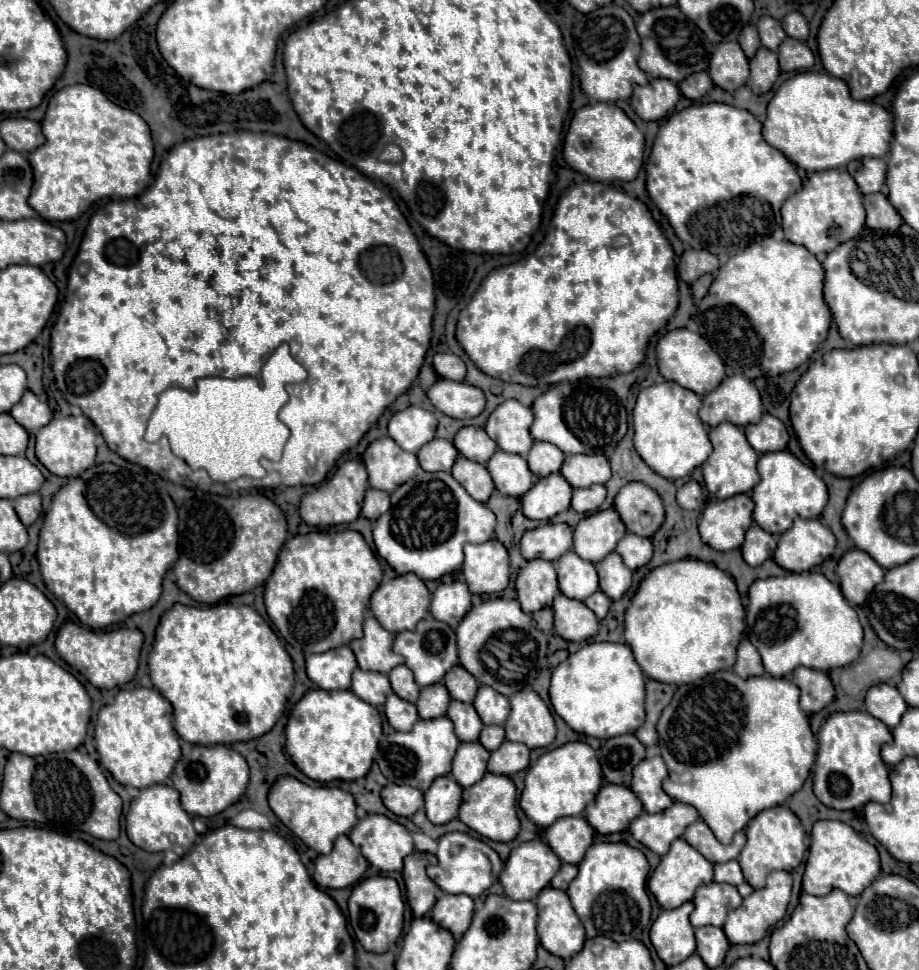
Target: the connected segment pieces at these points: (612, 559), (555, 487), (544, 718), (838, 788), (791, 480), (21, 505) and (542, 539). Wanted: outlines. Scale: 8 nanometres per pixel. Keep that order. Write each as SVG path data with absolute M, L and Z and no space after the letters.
M612 552L604 560L596 562L598 576L600 576L600 588L610 596L610 600L622 598L622 594L632 584L632 570L622 562L622 558Z
M554 472L546 478L540 478L530 492L522 496L522 512L532 520L548 520L570 508L572 486L568 480Z
M534 690L516 692L510 698L512 712L504 724L506 740L522 742L528 748L550 746L556 738L556 724L550 708Z
M834 712L822 724L818 732L818 754L816 754L816 762L812 768L816 798L828 808L836 808L836 810L860 810L868 802L886 804L886 800L890 800L892 788L890 788L888 768L880 758L880 748L882 744L890 740L892 740L890 728L882 720L870 716L868 712Z
M780 450L780 452L760 454L758 472L760 472L760 482L752 490L752 500L756 504L754 522L760 528L766 528L770 534L782 534L784 530L792 528L794 516L820 518L828 502L826 484L820 476L814 474L810 466L800 462L792 452Z
M38 492L26 494L26 496L18 496L18 500L14 500L14 510L18 514L18 518L22 520L24 526L30 526L32 522L38 520L40 512L42 512L42 500Z
M546 524L524 532L522 536L522 556L526 560L544 558L558 560L558 556L572 550L572 528L568 524Z

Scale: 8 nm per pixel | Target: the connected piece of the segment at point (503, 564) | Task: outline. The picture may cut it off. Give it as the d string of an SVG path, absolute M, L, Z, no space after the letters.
M488 540L484 544L464 546L464 578L472 594L494 594L508 586L510 560L502 542Z

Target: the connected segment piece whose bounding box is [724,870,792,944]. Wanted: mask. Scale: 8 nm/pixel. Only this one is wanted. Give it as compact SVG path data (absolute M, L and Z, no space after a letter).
M786 870L770 872L766 886L760 890L754 890L748 898L744 898L742 906L728 912L724 932L730 944L754 944L766 936L766 932L784 918L788 902L790 902L790 890L792 890L792 876Z

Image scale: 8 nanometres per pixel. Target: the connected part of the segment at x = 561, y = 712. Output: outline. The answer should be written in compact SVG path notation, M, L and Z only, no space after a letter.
M590 642L580 650L570 654L552 674L550 686L550 702L558 716L578 734L594 736L606 740L610 736L620 736L622 732L636 732L644 722L644 674L634 660L632 648L628 644L612 644L612 642Z

